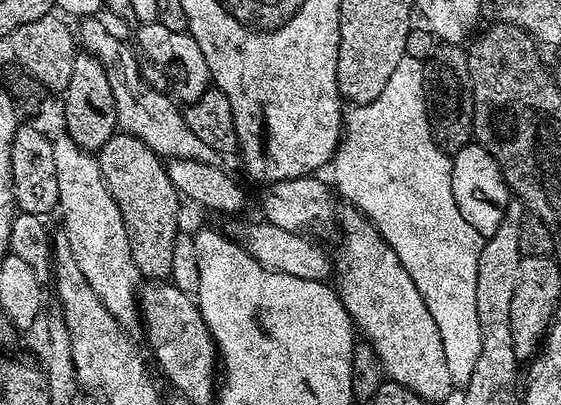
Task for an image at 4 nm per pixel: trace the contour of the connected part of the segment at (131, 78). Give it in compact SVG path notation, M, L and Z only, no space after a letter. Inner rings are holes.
M84 18L79 24L78 40L83 51L98 58L98 62L102 62L106 70L106 79L109 80L110 91L114 94L119 131L134 134L134 138L142 138L142 142L146 142L146 146L150 146L150 150L157 152L161 158L216 164L217 149L206 146L206 142L202 142L202 138L197 138L190 126L186 126L183 111L167 91L159 92L158 89L151 88L146 81L140 80L140 68L136 65L131 50L124 48L123 42L100 18Z

